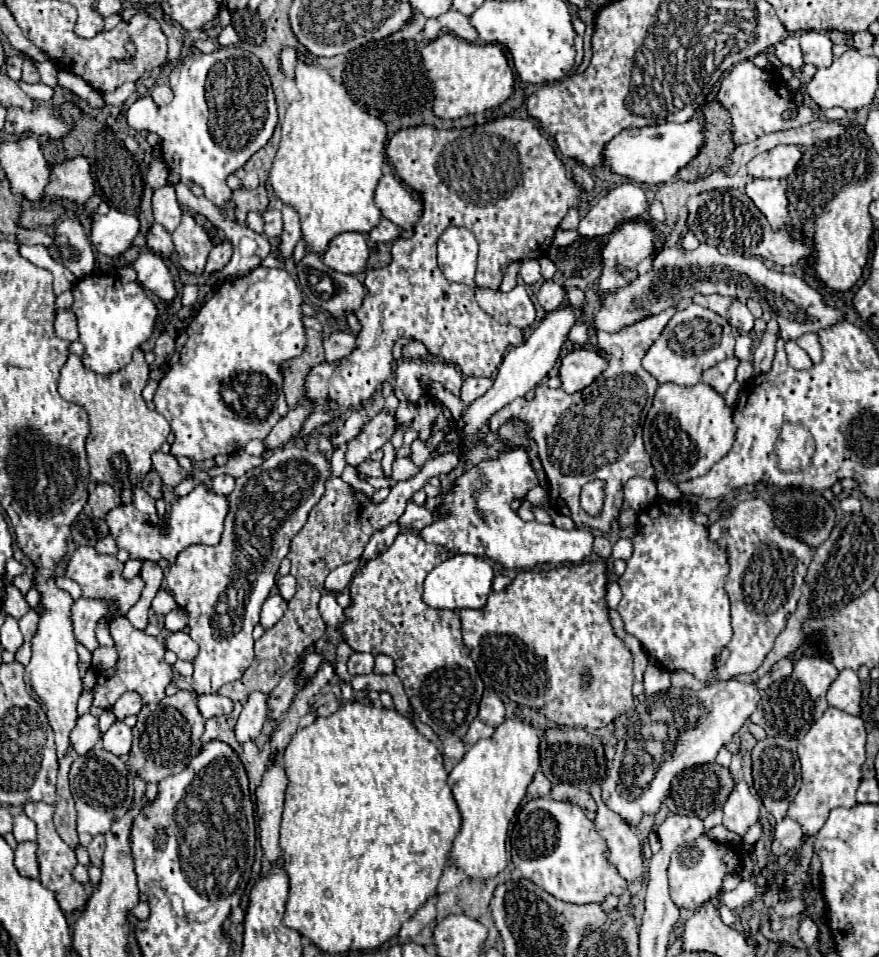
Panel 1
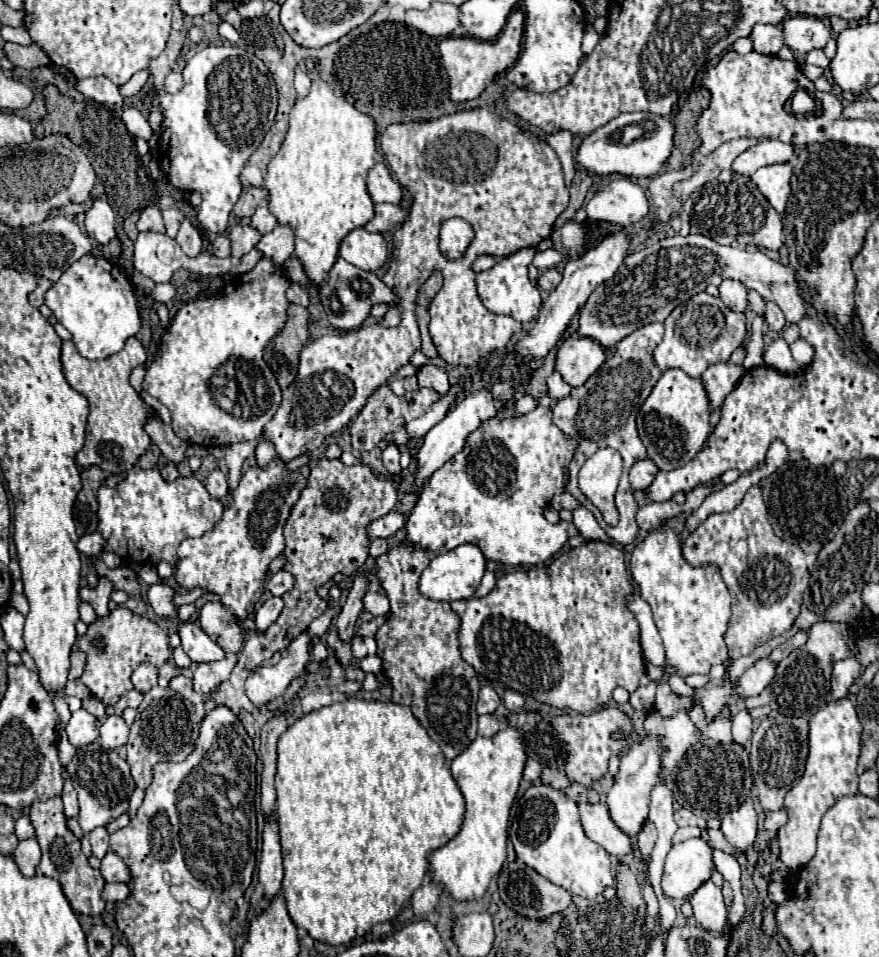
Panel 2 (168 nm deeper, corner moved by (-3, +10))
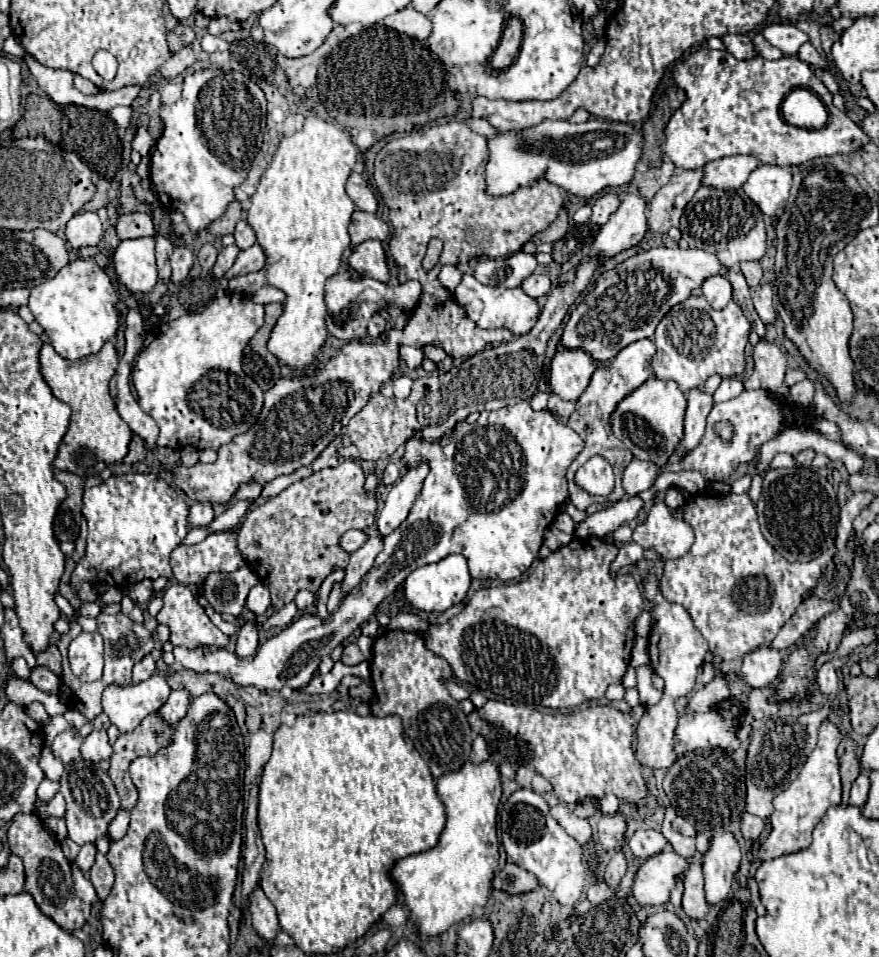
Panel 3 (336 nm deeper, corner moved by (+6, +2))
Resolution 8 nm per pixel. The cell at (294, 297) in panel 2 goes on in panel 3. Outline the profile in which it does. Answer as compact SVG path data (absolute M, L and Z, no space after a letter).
M262 287L258 289L254 295L252 295L254 303L284 303L286 301L286 295L278 289L278 287Z

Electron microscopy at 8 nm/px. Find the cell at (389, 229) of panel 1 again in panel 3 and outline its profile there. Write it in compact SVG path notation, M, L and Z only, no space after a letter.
M354 211L352 223L350 223L352 247L356 247L358 243L362 243L366 239L384 241L384 239L388 239L388 235L390 235L390 229L378 215L366 213L366 211Z

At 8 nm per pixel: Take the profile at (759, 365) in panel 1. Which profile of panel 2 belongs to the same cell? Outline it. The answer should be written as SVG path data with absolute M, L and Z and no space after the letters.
M767 303L767 311L765 311L765 321L769 325L769 329L773 331L781 331L783 325L785 325L785 317L783 317L783 311L775 305L775 303Z

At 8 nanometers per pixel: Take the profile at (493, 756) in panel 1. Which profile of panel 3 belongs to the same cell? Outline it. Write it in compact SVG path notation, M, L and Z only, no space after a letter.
M466 761L458 771L442 775L436 781L436 791L444 801L446 819L448 819L438 845L430 851L404 857L392 867L392 879L400 885L404 903L410 907L410 921L414 921L420 927L422 935L426 937L434 937L446 931L450 925L470 917L474 909L486 905L488 895L492 891L494 869L498 867L498 847L500 847L498 833L496 833L496 815L498 815L498 803L502 797L502 783L500 783L500 771L496 763Z

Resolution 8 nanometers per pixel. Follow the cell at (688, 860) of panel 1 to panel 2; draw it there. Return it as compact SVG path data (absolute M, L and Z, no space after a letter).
M687 839L673 845L665 859L665 873L661 877L663 893L671 899L691 897L703 879L713 871L713 849L703 839Z

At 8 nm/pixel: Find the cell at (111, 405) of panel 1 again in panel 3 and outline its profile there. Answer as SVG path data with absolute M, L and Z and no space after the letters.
M108 341L96 355L90 355L80 361L68 361L60 357L52 345L40 349L40 371L50 385L52 393L72 407L72 421L66 431L66 437L60 445L60 451L54 459L54 467L60 471L70 471L78 477L94 477L102 473L108 465L120 463L132 441L130 427L122 421L116 411L116 403L110 395L110 379L118 367L118 353L112 341Z

